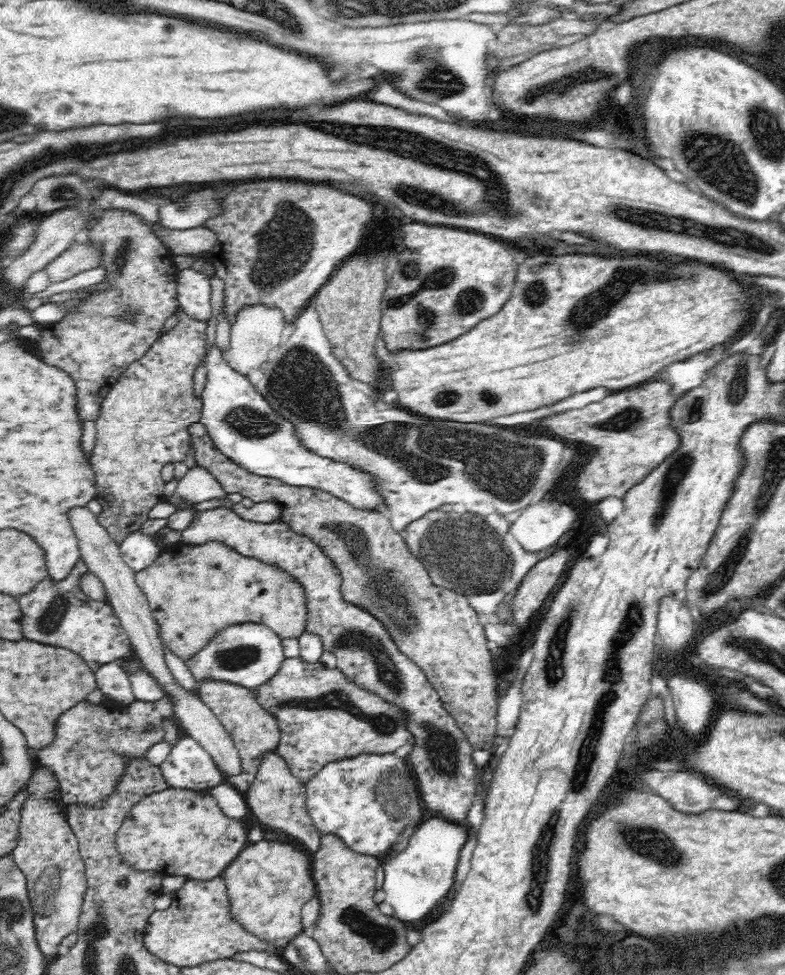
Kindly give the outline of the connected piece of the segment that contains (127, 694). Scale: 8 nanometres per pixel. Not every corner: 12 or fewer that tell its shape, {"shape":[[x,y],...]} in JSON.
{"shape":[[116,662],[96,672],[98,690],[112,702],[136,700],[128,672]]}

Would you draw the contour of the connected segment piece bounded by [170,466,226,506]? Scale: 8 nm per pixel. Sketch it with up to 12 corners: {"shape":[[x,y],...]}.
{"shape":[[196,466],[178,482],[180,500],[202,504],[226,498],[216,478]]}

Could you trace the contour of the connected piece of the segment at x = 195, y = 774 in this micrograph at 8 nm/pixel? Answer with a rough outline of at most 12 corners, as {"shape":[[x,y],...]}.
{"shape":[[180,736],[160,770],[172,788],[226,782],[210,752]]}

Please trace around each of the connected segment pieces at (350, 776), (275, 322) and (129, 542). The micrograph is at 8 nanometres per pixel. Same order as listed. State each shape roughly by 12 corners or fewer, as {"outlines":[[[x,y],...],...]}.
{"outlines":[[[400,754],[330,762],[306,782],[320,834],[380,860],[426,816]],[[248,306],[230,328],[226,362],[260,368],[288,334],[278,308]],[[132,532],[120,544],[134,572],[152,566],[162,554],[152,536]]]}

